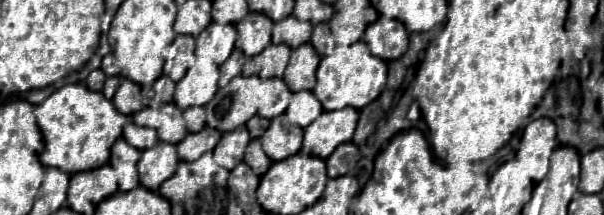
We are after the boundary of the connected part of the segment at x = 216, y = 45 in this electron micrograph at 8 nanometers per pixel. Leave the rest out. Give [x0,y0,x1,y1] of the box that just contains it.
[195,22,235,64]

